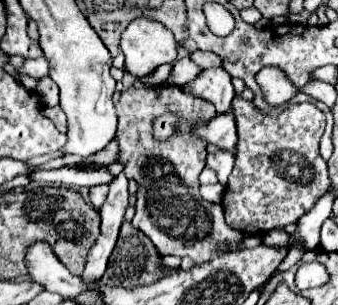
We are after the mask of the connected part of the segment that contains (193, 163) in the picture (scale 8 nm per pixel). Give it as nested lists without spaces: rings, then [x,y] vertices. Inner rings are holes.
[[[155,86],[141,90],[129,88],[121,90],[117,116],[117,140],[121,146],[119,162],[125,164],[125,176],[135,178],[139,184],[133,226],[145,232],[159,254],[187,254],[195,260],[195,264],[241,250],[244,235],[225,224],[223,208],[219,204],[207,202],[199,196],[197,178],[205,168],[207,142],[195,136],[193,130],[217,116],[213,106],[181,92],[177,86]],[[163,112],[173,112],[181,118],[181,132],[165,142],[159,142],[153,138],[153,120]]]

